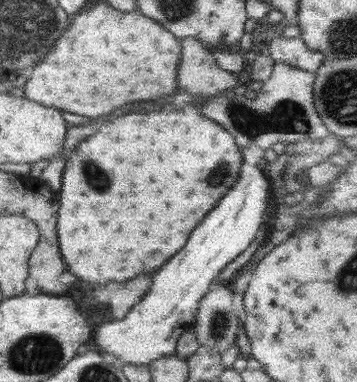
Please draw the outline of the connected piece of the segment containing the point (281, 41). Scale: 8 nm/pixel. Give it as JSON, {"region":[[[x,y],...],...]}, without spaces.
{"region":[[[280,36],[271,40],[269,54],[277,63],[315,73],[322,63],[323,55],[319,51],[308,49],[299,37],[286,38]]]}

